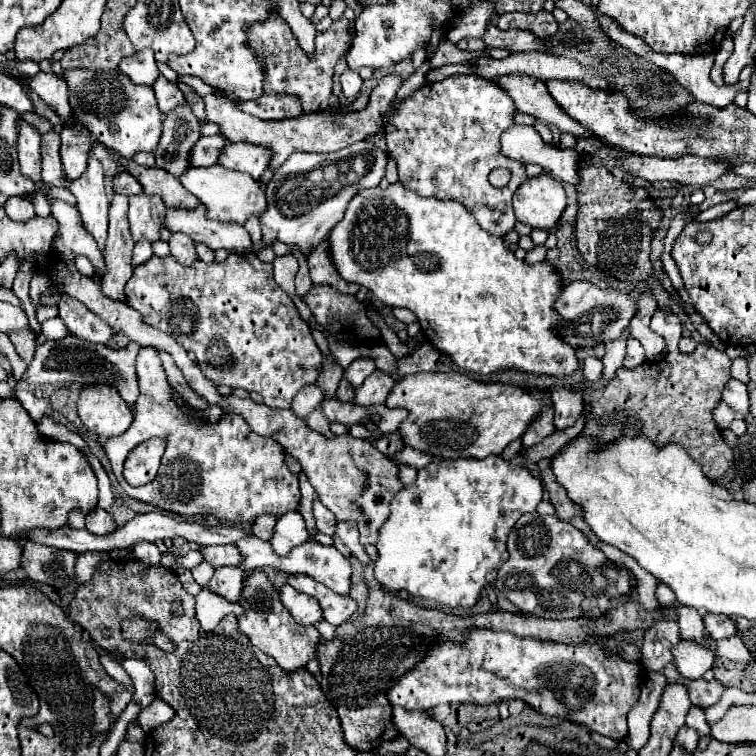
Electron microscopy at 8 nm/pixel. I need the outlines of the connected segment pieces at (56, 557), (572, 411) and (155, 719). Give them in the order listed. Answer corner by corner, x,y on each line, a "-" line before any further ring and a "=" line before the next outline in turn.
26,541
20,555
20,567
32,581
52,585
56,589
68,587
74,579
76,555
48,545
=
550,387
550,399
554,405
554,425
556,429
570,427
584,409
582,391
570,391
568,387
=
154,699
146,709
140,711
140,715
138,715
138,725
140,725
146,733
150,733
154,727
160,727
162,723
170,721
172,717
174,717
174,709
172,709
166,701

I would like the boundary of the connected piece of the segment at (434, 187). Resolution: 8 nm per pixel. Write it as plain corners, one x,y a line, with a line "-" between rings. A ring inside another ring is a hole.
450,75
442,81
422,85
400,103
398,111
392,115
386,127
388,157
398,165
400,183
406,189
414,191
420,197
458,201
474,215
474,219
484,231
496,237
504,237
508,231
514,229
516,223
512,211
512,195
528,179
524,165
506,159
498,147
502,131
510,127
510,123
514,123
514,101
500,87
496,87
496,83
478,75
-
496,167
508,167
512,171
512,179
506,187
498,189
490,185
488,173

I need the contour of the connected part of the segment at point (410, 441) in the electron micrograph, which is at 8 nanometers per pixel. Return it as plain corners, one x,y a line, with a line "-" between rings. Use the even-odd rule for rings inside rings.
434,371
434,373
414,373
400,377
398,383
392,387
392,391
388,393
386,407
390,409
402,407
408,411
408,417
398,427
398,433
402,435
406,447
412,447
416,451
428,453
438,459
458,459
458,457
486,459
488,455
500,455
510,441
522,437
534,415
538,415
536,411
540,411
544,405
522,387
498,381
474,381
468,375
456,371
450,373

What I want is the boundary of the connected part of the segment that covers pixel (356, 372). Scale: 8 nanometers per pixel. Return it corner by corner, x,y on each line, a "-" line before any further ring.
360,357
344,371
344,379
348,379
354,387
358,387
358,383
364,383
364,379
372,375
374,369
376,369
376,363
372,357

